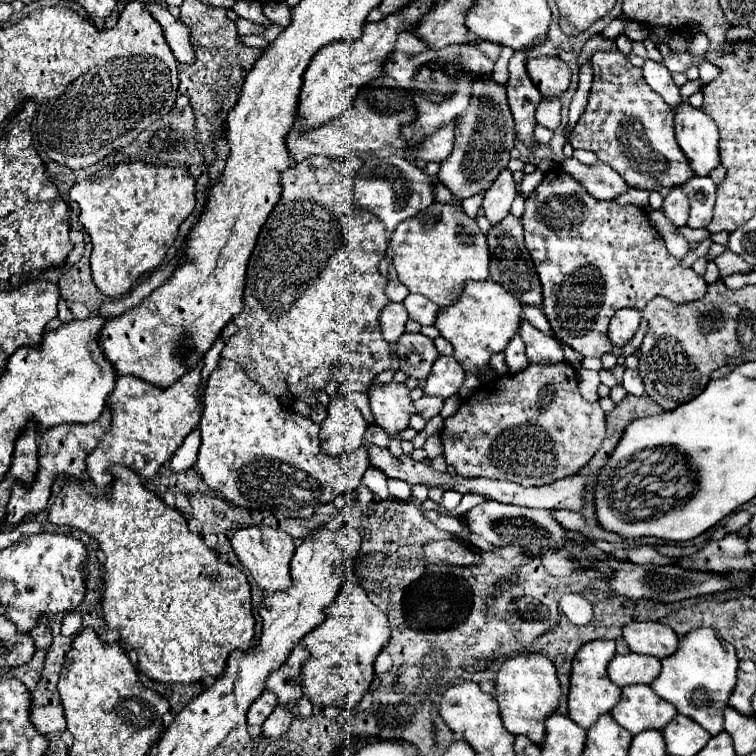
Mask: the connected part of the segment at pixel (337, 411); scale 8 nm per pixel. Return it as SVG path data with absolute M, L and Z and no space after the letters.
M338 394L328 404L328 416L322 422L320 442L324 452L330 456L340 456L362 446L364 432L368 424L360 410L346 396Z

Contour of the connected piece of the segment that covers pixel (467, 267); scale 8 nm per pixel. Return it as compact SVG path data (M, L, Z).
M434 202L412 220L404 220L390 240L398 280L414 294L430 298L440 308L452 306L468 280L488 280L488 244L476 220L468 218L460 206Z

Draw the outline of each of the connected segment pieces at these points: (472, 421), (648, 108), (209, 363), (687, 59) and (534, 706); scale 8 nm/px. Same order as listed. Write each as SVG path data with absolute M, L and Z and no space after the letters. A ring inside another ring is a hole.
M558 362L558 364L530 364L526 370L518 372L518 374L510 374L510 376L502 376L502 378L494 378L492 382L484 384L484 392L486 394L472 394L466 400L462 400L460 408L456 410L456 414L452 414L450 418L444 420L444 428L442 428L442 444L444 444L444 458L450 466L454 466L456 474L460 476L468 476L468 478L494 478L494 480L508 480L508 482L516 482L522 486L544 486L544 484L552 484L560 478L566 476L574 476L578 474L578 470L596 454L596 450L600 448L604 434L606 434L606 414L602 412L598 402L586 402L578 390L578 380L576 380L576 370L566 364L566 362Z
M618 50L596 52L592 56L592 68L594 68L594 82L590 88L586 110L576 122L576 126L570 130L572 148L594 152L598 160L612 166L630 188L640 188L640 190L654 190L662 186L674 188L690 180L692 172L688 172L688 162L684 160L684 154L680 152L680 146L676 144L674 138L672 110L668 110L668 104L664 104L664 100L660 100L660 94L652 92L652 88L644 84L644 76L640 76L640 68L632 66L628 58Z
M222 336L216 338L216 342L212 344L212 348L204 354L204 368L202 368L202 382L206 382L206 378L212 374L212 370L216 368L218 364L218 358L220 358L220 352L224 348L224 342L222 342Z
M674 52L674 54L662 58L662 64L664 64L670 72L686 72L690 66L698 66L700 62L706 62L706 56L694 58L694 56L690 56L690 54L686 54L686 52Z
M518 654L506 660L498 670L494 698L500 706L500 718L504 722L504 728L514 736L524 734L534 744L544 742L544 720L552 712L556 712L560 694L562 692L556 668L544 654Z

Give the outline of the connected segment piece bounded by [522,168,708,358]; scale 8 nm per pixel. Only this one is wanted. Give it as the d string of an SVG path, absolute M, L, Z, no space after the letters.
M554 168L554 170L548 170L548 172L546 172L542 184L540 184L540 186L526 198L526 210L524 210L524 214L522 214L522 224L524 224L526 248L528 248L528 252L530 252L532 260L534 260L534 266L536 266L536 272L538 272L538 278L540 278L540 284L542 284L542 294L544 294L544 300L542 300L542 312L546 314L546 318L548 318L548 322L550 322L554 334L556 334L556 338L558 338L562 344L570 346L572 350L580 352L582 356L596 356L596 358L600 358L600 356L604 356L604 354L630 356L630 354L634 354L634 352L640 348L642 338L644 338L644 334L646 334L646 330L648 330L648 320L642 320L642 322L640 322L640 328L638 328L636 336L634 336L626 346L616 348L616 346L610 344L610 340L608 340L608 322L610 322L610 318L614 316L616 310L620 310L620 308L636 308L636 310L644 310L646 304L648 304L652 298L656 298L656 296L664 296L664 298L672 300L676 306L682 306L682 304L688 304L688 302L702 300L704 294L706 294L706 286L708 286L708 284L704 282L704 278L700 278L692 268L682 266L682 260L674 258L674 256L666 250L664 240L662 240L662 238L658 236L658 232L650 226L646 210L642 210L642 208L638 208L638 206L618 206L614 200L604 200L604 202L602 202L602 200L596 200L596 198L592 198L592 196L590 196L590 194L588 194L588 192L586 192L586 190L584 190L584 188L570 176L570 174L566 174L564 170Z

